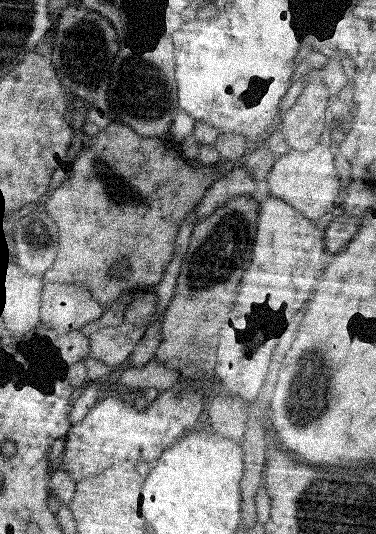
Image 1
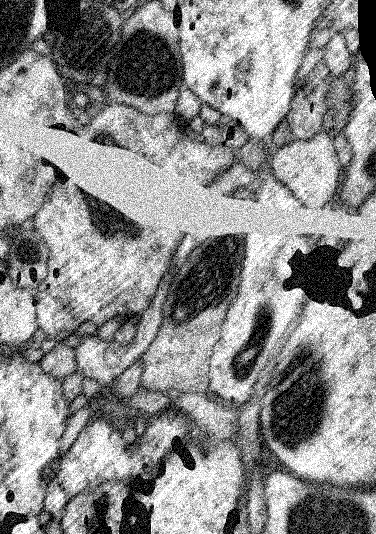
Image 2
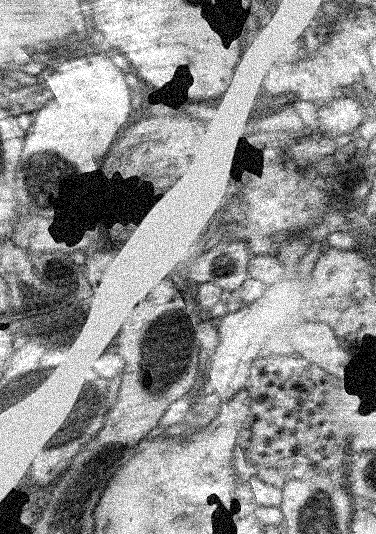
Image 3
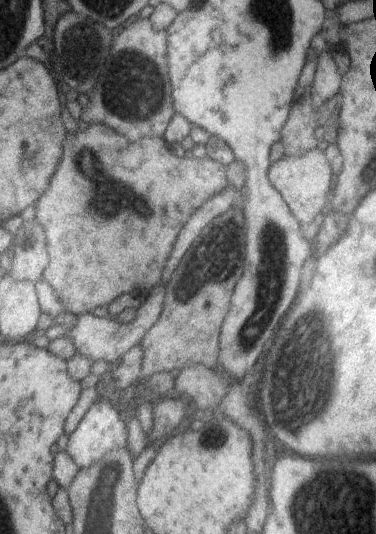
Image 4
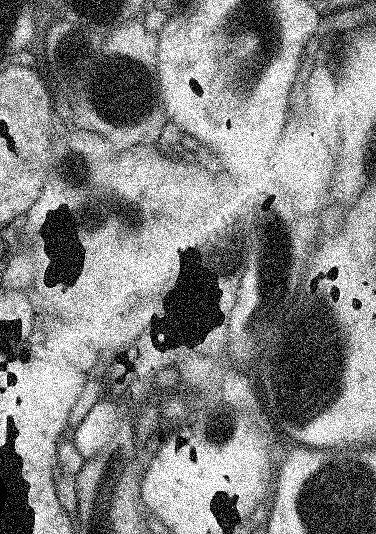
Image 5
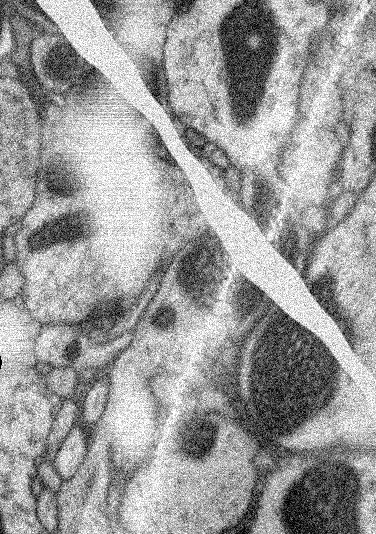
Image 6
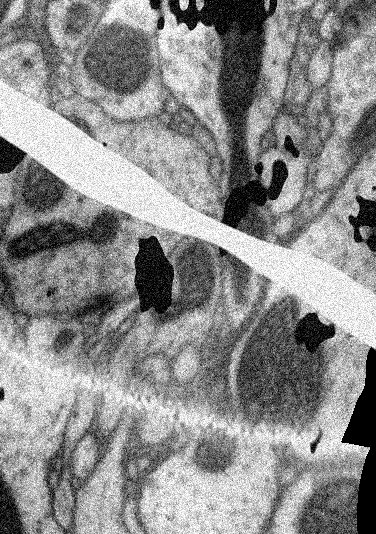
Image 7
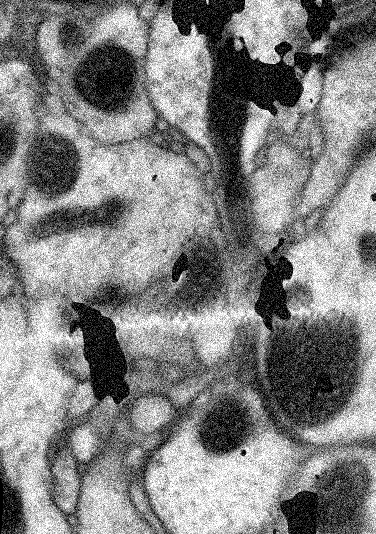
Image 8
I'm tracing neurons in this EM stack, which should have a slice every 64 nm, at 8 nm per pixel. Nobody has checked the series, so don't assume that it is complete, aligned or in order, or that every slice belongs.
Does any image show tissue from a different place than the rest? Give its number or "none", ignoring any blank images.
3

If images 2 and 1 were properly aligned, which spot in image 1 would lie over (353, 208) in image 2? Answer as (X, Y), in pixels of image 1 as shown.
(350, 217)

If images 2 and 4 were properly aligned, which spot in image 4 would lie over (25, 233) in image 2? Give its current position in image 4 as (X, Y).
(31, 218)

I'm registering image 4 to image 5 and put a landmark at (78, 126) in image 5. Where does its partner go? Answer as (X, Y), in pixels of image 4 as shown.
(84, 119)

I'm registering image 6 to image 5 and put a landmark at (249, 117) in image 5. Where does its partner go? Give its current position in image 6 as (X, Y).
(258, 113)

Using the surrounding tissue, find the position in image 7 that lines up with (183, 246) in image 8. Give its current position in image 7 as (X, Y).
(173, 253)

